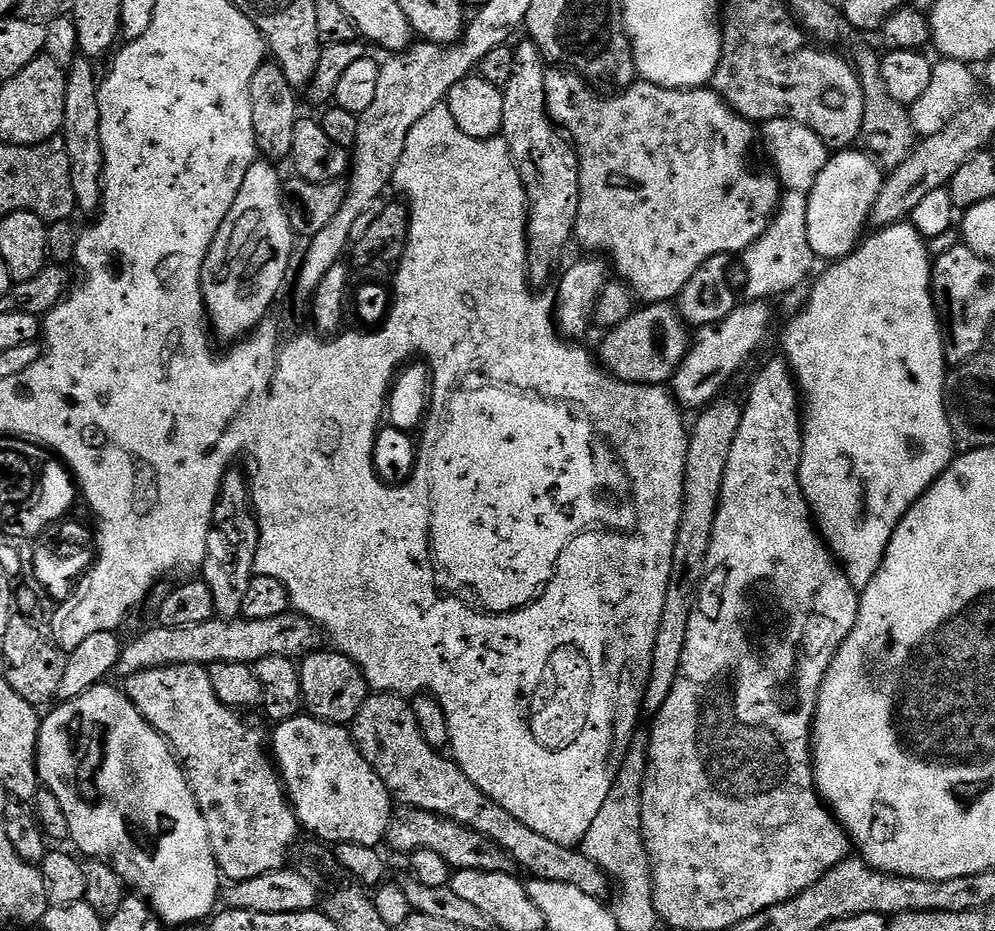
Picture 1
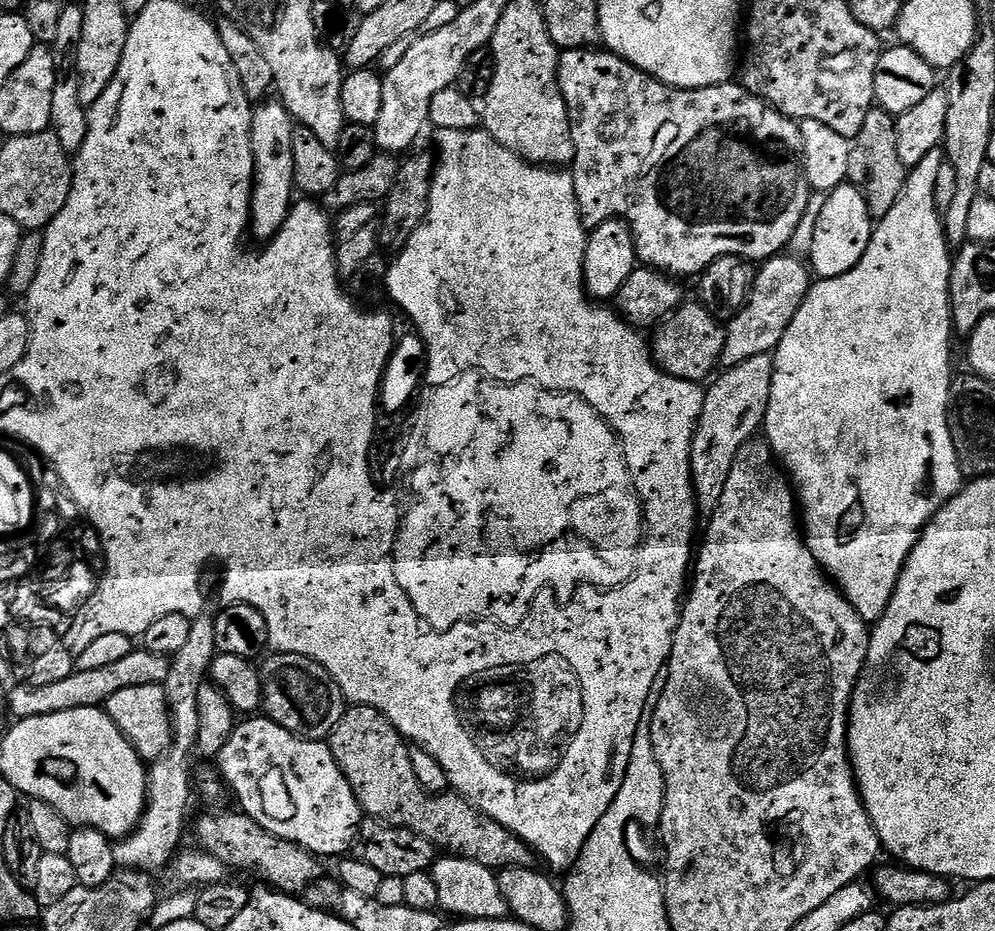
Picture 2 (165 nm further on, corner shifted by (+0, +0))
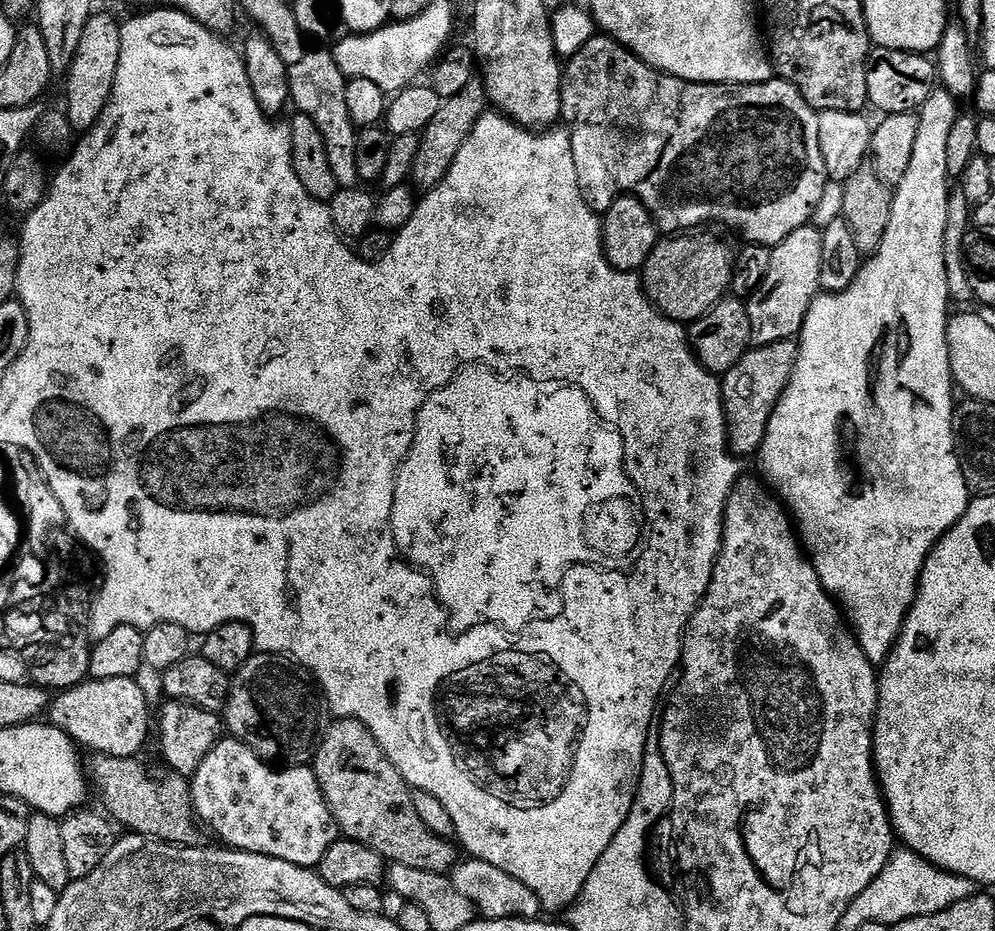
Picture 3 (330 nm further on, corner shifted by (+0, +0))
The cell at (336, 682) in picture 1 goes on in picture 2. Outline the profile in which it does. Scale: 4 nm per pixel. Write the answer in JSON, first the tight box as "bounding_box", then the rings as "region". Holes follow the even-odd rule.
{"bounding_box":[259,652,346,740],"region":[[[276,652],[259,669],[263,715],[303,740],[331,737],[334,726],[344,717],[346,701],[338,682],[317,660],[293,652]]]}

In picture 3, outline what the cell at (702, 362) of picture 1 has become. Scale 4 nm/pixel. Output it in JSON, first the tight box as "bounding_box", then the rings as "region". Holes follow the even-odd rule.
{"bounding_box":[746,223,823,345],"region":[[[807,223],[772,249],[770,266],[762,282],[746,300],[753,345],[773,344],[799,337],[810,306],[822,292],[822,244],[823,231]]]}

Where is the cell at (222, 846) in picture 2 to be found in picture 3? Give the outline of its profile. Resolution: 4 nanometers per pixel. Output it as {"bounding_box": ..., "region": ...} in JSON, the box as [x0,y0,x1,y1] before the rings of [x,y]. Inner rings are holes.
{"bounding_box":[90,756,201,846],"region":[[[131,756],[91,757],[90,784],[100,791],[100,800],[105,804],[107,815],[129,833],[147,836],[149,840],[165,840],[168,844],[196,846],[201,843],[201,825],[196,808],[192,805],[192,786],[183,775],[167,774],[155,780],[139,759]]]}

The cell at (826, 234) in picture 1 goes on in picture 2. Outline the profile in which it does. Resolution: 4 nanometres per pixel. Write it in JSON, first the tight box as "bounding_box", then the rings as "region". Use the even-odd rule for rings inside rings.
{"bounding_box":[762,150,962,622],"region":[[[937,150],[926,154],[926,158],[922,158],[922,162],[918,162],[918,166],[911,168],[904,183],[902,194],[898,198],[898,202],[894,202],[894,210],[890,210],[890,214],[879,217],[877,224],[880,225],[878,225],[873,232],[873,217],[869,214],[868,204],[865,201],[864,195],[857,190],[855,185],[845,182],[825,197],[822,212],[818,216],[818,223],[814,230],[814,241],[808,260],[813,273],[818,278],[820,276],[822,278],[829,278],[829,280],[817,279],[812,287],[809,288],[806,298],[802,302],[802,306],[798,306],[798,314],[794,314],[794,322],[790,322],[786,334],[782,334],[782,342],[776,347],[775,353],[772,356],[772,361],[774,362],[774,382],[770,386],[770,402],[768,403],[768,409],[764,415],[762,425],[763,439],[772,448],[772,455],[775,456],[777,461],[782,465],[783,471],[790,477],[790,484],[794,489],[794,495],[798,501],[798,512],[802,517],[802,535],[805,544],[808,545],[808,548],[814,554],[814,558],[819,562],[820,567],[831,577],[836,587],[844,593],[845,598],[850,602],[850,606],[854,606],[854,610],[858,610],[858,614],[865,622],[875,622],[879,620],[880,615],[884,613],[890,598],[894,594],[896,583],[900,577],[900,571],[904,569],[904,562],[909,553],[912,552],[912,547],[914,547],[917,540],[919,540],[920,533],[923,532],[924,527],[932,521],[932,517],[937,516],[938,513],[944,509],[944,504],[956,497],[956,493],[959,492],[962,487],[962,473],[960,471],[960,463],[958,462],[958,454],[954,450],[954,442],[950,434],[950,426],[948,425],[948,392],[952,389],[954,379],[954,373],[952,373],[952,336],[954,337],[954,325],[952,322],[952,303],[948,297],[948,287],[950,286],[950,274],[952,273],[954,256],[950,251],[949,242],[944,236],[942,213],[936,208],[935,204],[935,182],[937,181],[938,168],[944,163],[946,163],[946,157],[943,151]]]}

